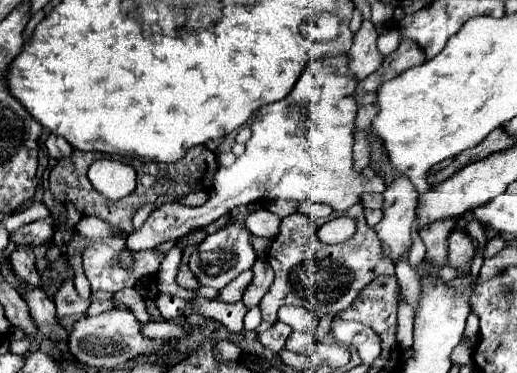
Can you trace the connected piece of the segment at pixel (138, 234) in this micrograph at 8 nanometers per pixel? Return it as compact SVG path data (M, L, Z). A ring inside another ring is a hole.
M347 55L333 57L333 59L319 59L311 61L299 81L295 83L293 91L271 105L265 105L257 115L261 119L253 121L253 137L247 141L247 151L237 157L237 161L231 167L221 167L215 175L213 181L213 191L209 195L209 201L201 207L189 207L183 203L167 203L157 207L145 225L139 231L133 231L127 237L127 247L133 251L143 251L143 249L153 249L155 245L163 241L175 241L181 239L183 235L207 227L209 223L217 221L223 213L235 209L237 205L249 205L255 201L275 201L275 199L289 199L289 201L307 201L311 199L313 203L325 203L331 205L335 211L345 211L351 209L353 205L361 203L363 193L383 193L385 191L385 181L383 177L375 175L367 179L363 173L355 171L353 167L353 129L355 129L355 115L357 115L357 101L355 101L355 87L357 79L351 75L347 69Z

